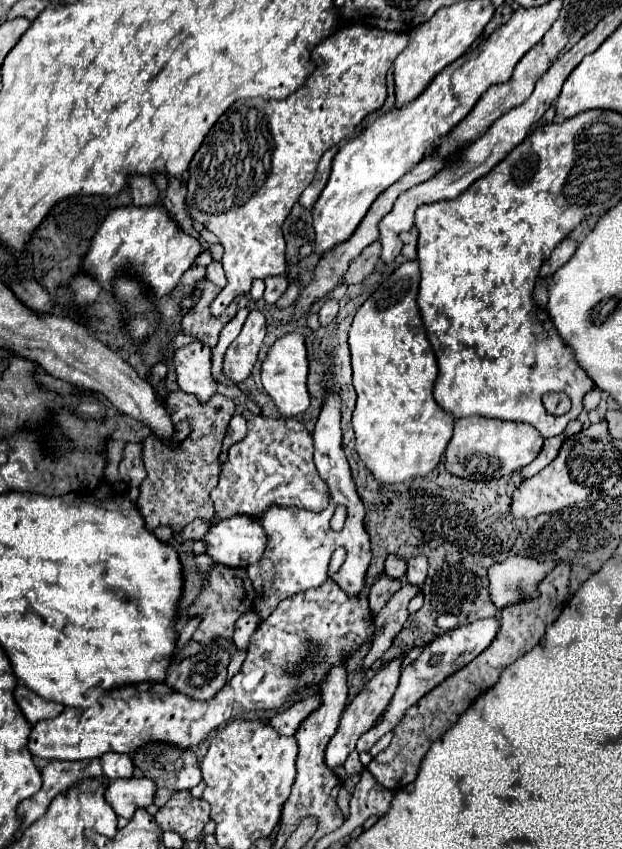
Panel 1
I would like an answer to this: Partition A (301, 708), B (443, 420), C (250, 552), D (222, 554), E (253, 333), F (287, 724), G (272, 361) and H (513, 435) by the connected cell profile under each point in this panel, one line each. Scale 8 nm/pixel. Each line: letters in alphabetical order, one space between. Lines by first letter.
A F
B
C D
E
G
H

